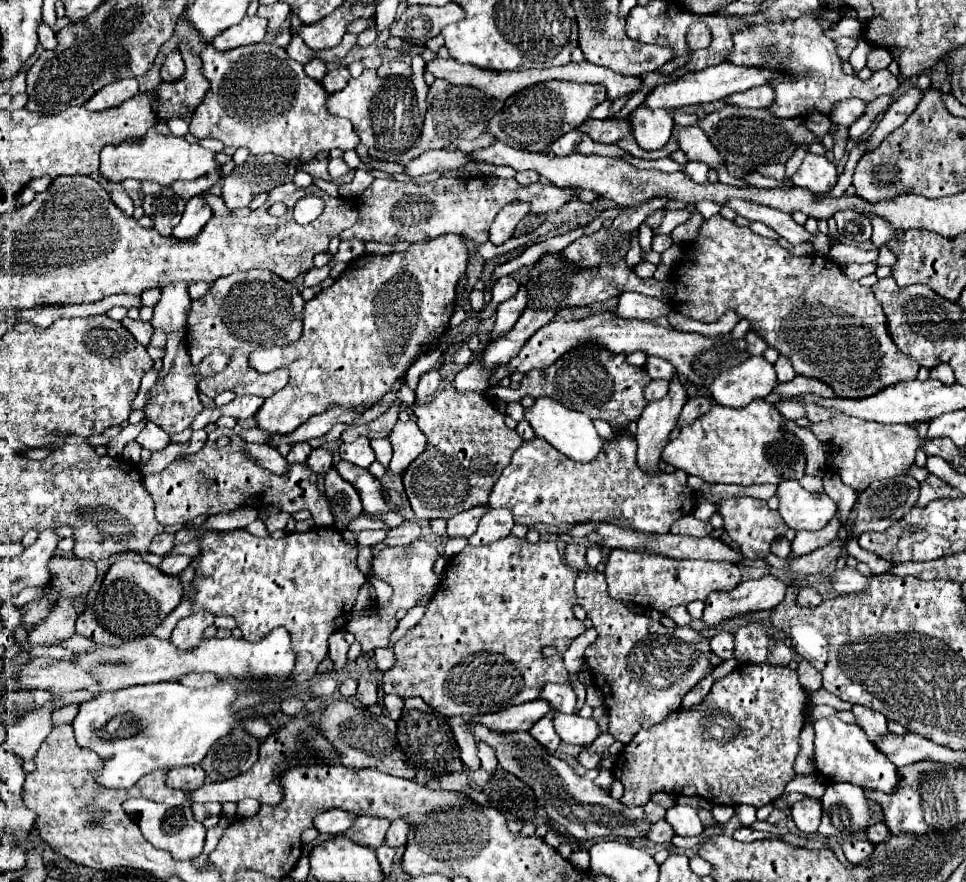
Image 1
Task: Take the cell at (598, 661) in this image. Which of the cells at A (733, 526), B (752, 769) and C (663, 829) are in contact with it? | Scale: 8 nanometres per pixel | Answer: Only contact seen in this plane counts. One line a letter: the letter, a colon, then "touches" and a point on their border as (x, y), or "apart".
A: apart
B: touches (653, 725)
C: apart

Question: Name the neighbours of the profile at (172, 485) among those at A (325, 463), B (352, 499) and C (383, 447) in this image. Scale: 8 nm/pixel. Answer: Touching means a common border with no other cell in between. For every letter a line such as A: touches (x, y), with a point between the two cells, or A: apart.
A: touches (312, 468)
B: touches (329, 508)
C: apart

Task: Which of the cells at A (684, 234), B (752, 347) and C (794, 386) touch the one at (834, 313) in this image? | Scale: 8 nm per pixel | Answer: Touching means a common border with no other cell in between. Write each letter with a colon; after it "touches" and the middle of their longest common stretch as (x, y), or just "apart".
A: touches (696, 236)
B: touches (760, 336)
C: touches (815, 378)

